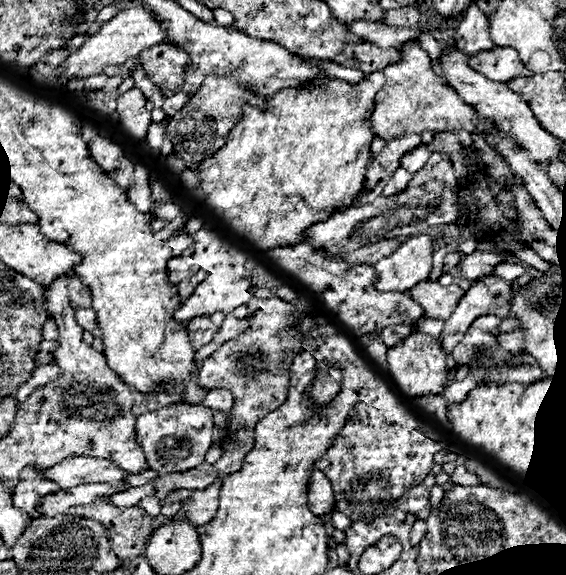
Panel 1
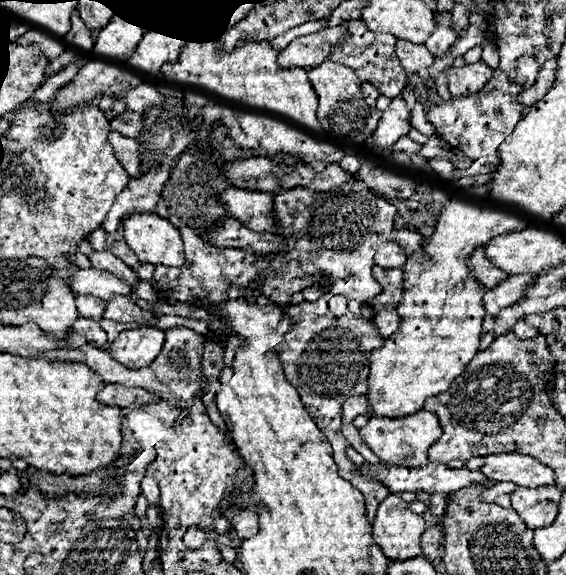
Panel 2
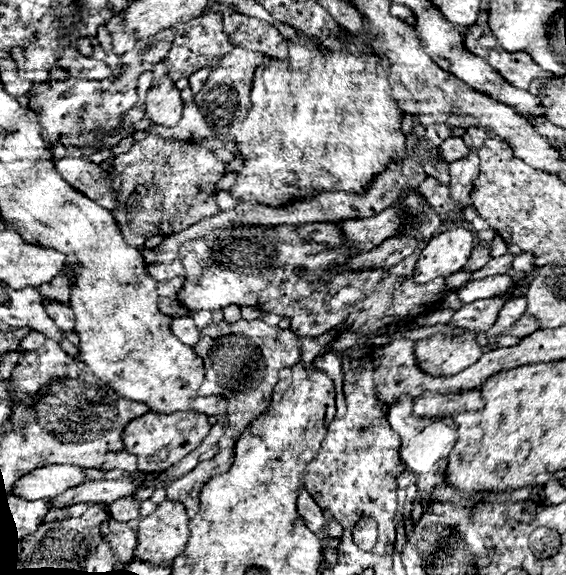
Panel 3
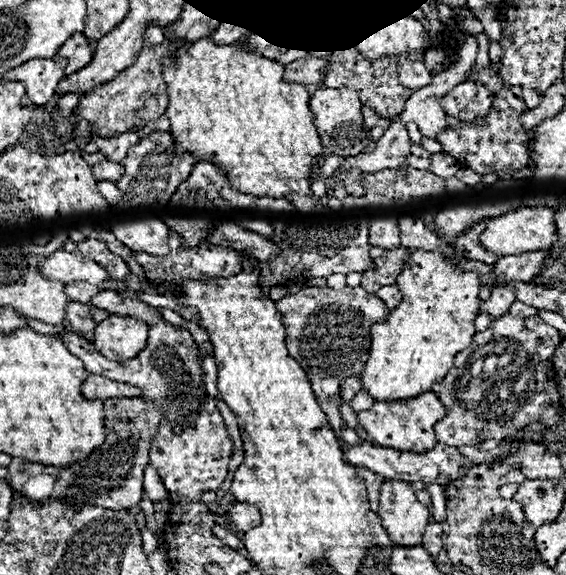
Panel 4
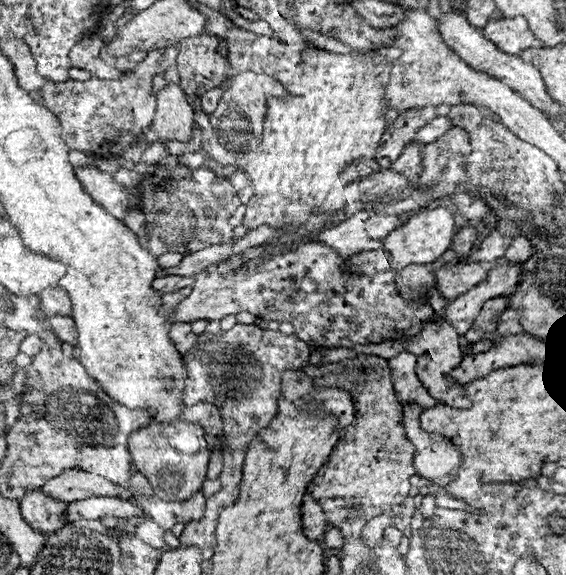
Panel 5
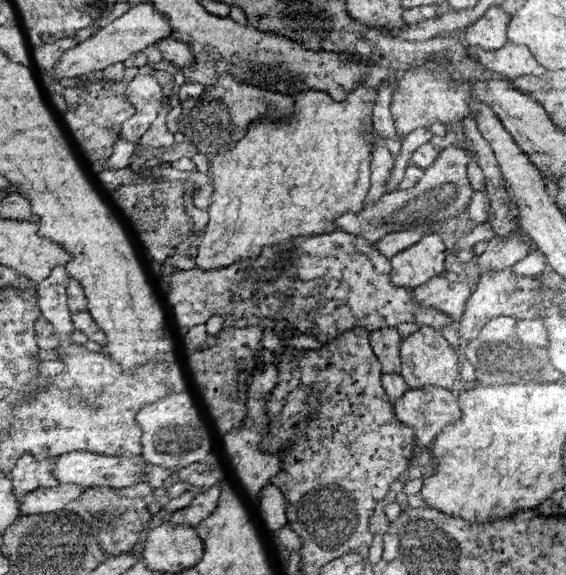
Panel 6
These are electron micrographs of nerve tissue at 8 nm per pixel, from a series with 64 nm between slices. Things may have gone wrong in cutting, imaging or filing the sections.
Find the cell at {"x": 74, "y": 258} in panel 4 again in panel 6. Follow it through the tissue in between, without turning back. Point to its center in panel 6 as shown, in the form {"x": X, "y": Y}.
{"x": 450, "y": 298}

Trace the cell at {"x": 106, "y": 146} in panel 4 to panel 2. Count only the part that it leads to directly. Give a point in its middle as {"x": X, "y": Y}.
{"x": 142, "y": 98}

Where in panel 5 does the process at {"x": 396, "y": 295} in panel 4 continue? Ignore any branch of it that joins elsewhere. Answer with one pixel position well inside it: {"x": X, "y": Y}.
{"x": 181, "y": 333}

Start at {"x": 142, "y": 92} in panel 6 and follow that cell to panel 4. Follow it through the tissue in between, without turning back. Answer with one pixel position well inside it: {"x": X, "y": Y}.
{"x": 393, "y": 145}

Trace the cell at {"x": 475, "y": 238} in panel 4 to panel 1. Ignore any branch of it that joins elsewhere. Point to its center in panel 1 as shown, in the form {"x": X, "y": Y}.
{"x": 80, "y": 297}

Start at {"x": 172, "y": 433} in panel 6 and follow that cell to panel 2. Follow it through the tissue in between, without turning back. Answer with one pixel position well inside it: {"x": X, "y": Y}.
{"x": 403, "y": 442}

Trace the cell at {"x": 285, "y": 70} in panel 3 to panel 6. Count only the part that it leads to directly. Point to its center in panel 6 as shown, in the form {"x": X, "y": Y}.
{"x": 287, "y": 180}

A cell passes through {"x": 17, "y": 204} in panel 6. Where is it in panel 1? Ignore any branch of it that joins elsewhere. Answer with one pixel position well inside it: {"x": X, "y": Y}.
{"x": 12, "y": 212}

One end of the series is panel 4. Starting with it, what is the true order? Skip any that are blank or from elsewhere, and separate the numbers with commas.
4, 2, 3, 5, 1, 6

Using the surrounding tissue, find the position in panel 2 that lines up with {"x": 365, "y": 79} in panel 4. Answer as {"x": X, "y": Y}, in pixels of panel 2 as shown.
{"x": 365, "y": 52}

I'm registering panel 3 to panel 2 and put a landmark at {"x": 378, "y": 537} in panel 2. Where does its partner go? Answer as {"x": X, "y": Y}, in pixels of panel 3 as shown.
{"x": 183, "y": 534}

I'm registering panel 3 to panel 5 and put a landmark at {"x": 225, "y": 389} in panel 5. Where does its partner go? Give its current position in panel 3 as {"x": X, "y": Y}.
{"x": 233, "y": 380}

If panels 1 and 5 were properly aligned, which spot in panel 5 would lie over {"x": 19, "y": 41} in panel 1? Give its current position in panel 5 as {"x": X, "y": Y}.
{"x": 52, "y": 21}

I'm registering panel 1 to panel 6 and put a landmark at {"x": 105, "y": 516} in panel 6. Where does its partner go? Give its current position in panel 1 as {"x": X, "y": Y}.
{"x": 110, "y": 522}

